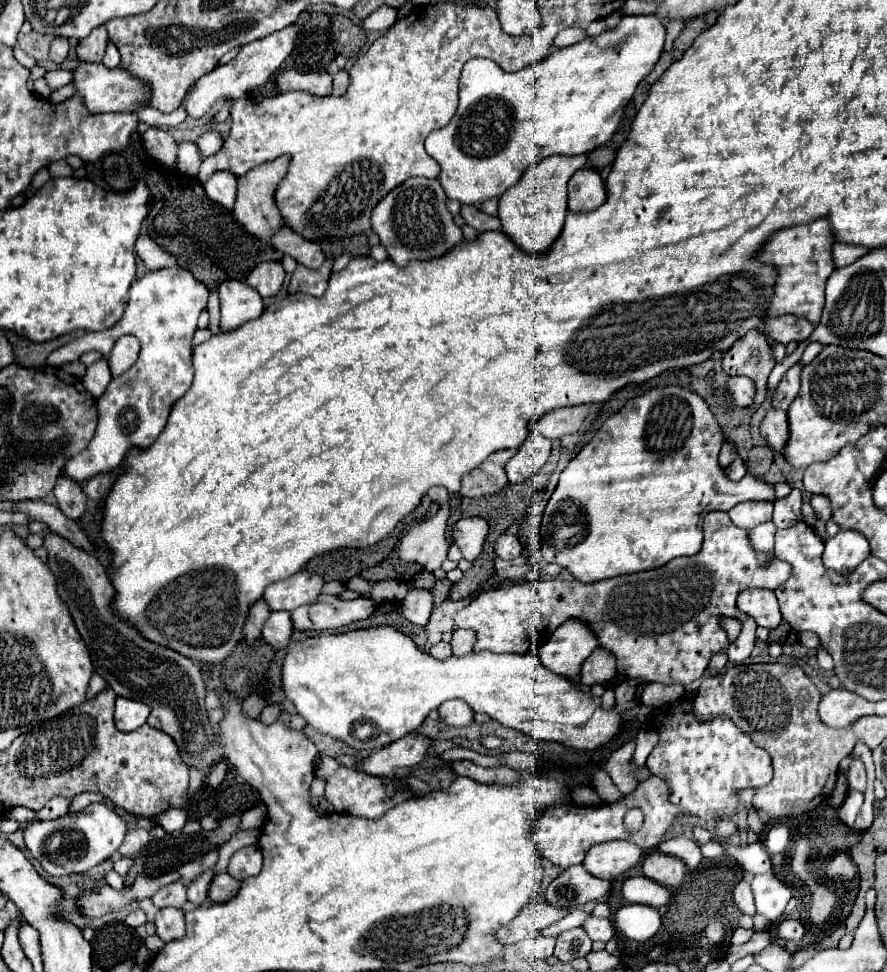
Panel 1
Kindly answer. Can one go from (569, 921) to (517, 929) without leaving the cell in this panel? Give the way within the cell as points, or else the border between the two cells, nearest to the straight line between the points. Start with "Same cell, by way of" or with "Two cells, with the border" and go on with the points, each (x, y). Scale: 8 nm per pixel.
Two cells, with the border (542, 932), (543, 929), (546, 929), (547, 927), (549, 927), (549, 925), (552, 925), (553, 923), (560, 921), (565, 915), (567, 915), (568, 910)

